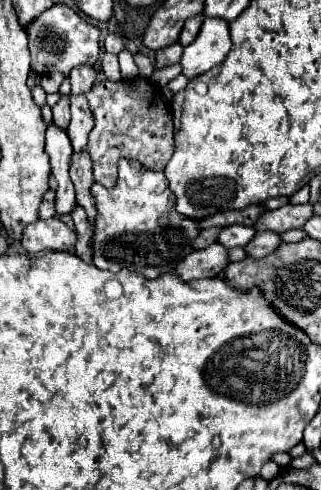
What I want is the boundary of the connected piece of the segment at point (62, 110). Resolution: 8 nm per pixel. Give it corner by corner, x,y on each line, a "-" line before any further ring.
62,96
60,102
56,106
52,106
52,114
54,114
54,124
60,126
62,130
68,128
70,122
70,104
68,104
68,96

